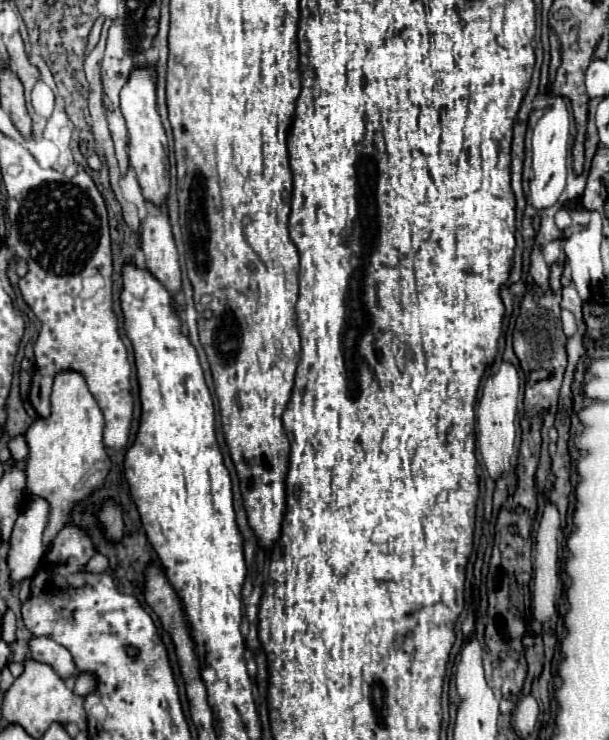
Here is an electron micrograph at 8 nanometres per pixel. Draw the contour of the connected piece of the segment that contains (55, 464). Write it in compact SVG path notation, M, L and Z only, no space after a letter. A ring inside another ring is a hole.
M70 370L70 372L60 372L60 374L56 374L56 378L54 378L54 388L52 388L52 414L50 414L48 418L38 418L38 420L34 420L32 426L26 430L26 442L28 442L28 448L30 448L30 454L28 454L28 468L26 468L26 474L28 474L26 488L28 488L28 494L40 496L40 498L44 498L44 500L50 504L50 520L48 520L48 526L46 526L46 530L44 530L44 542L48 542L48 546L50 546L50 542L54 540L54 536L70 522L70 514L72 514L74 506L76 506L78 502L86 500L92 492L100 490L100 488L104 486L104 482L106 482L106 476L108 476L108 472L110 472L110 468L112 468L112 460L110 460L110 456L108 456L108 452L106 452L106 446L104 446L104 442L102 442L102 434L104 434L104 416L102 416L102 410L100 410L100 406L96 404L94 396L88 392L88 386L86 386L86 382L84 382L84 378L82 378L78 372L72 372L72 370Z

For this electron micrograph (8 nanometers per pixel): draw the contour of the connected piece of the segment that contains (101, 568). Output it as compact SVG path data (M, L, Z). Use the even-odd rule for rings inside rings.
M96 554L96 556L88 562L86 570L90 570L90 572L106 572L106 570L108 570L108 558L102 556L102 554Z

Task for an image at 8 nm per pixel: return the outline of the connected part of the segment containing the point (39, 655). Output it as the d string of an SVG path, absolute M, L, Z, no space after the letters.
M32 638L30 640L30 652L32 652L32 658L36 662L44 662L44 664L52 666L54 672L64 680L78 674L78 668L74 666L72 654L64 646L56 644L50 638Z

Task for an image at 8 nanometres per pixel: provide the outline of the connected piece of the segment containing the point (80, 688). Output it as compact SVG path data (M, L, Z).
M80 672L80 674L78 674L78 680L74 682L74 692L76 692L78 696L86 696L95 689L96 682L94 682L94 678L92 678L90 674L84 674L84 672Z

